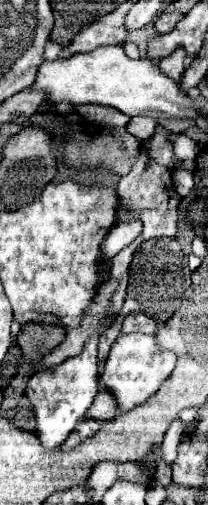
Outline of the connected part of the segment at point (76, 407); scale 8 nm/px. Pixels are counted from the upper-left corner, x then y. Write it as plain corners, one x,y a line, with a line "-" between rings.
92,339
80,355
70,357
64,363
56,365
54,371
36,373
28,381
26,397
30,399
36,413
36,435
44,451
48,453
58,449
66,441
66,437
74,431
74,425
84,417
84,411
88,411
88,407
92,405
92,399
96,397
96,391
98,391
96,345
98,345
98,339

